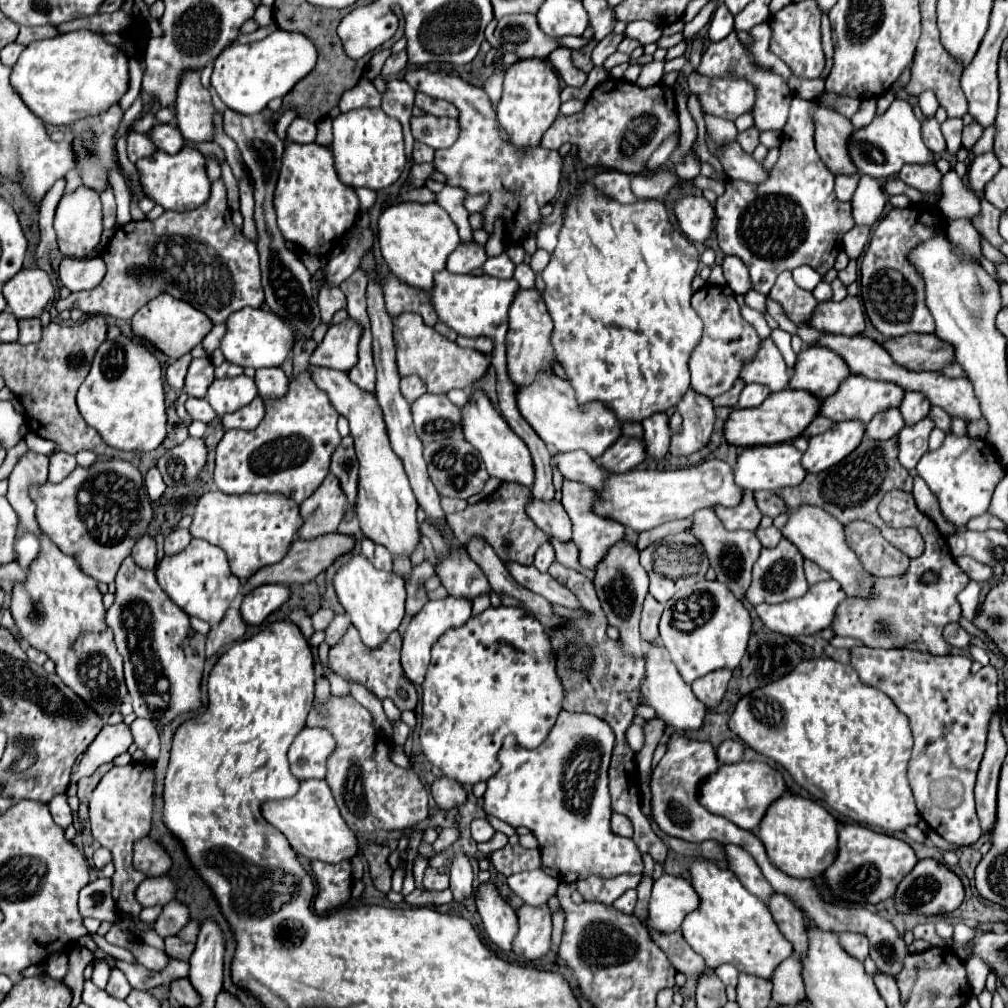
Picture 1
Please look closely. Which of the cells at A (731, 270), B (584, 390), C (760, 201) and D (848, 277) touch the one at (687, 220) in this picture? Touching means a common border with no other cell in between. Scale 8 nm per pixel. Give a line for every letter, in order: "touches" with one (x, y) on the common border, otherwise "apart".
A: apart
B: touches (688, 239)
C: touches (716, 217)
D: apart

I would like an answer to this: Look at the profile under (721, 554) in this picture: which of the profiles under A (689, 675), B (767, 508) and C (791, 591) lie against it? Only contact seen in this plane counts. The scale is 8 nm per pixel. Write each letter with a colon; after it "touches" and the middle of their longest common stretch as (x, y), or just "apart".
A: touches (730, 590)
B: apart
C: touches (751, 573)

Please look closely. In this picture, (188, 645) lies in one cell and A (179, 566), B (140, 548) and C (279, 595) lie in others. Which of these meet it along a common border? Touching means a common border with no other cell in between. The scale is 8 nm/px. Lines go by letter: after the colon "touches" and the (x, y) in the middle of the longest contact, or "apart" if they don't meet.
A: touches (168, 596)
B: touches (139, 564)
C: apart

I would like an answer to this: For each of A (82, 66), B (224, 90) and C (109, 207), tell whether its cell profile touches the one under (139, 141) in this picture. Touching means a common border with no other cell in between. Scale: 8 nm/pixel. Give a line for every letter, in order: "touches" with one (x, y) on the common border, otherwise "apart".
A: apart
B: apart
C: apart

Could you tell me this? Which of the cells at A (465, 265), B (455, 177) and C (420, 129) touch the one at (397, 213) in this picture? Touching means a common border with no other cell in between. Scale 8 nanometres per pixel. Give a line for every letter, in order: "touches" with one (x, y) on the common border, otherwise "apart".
A: touches (450, 254)
B: apart
C: apart

